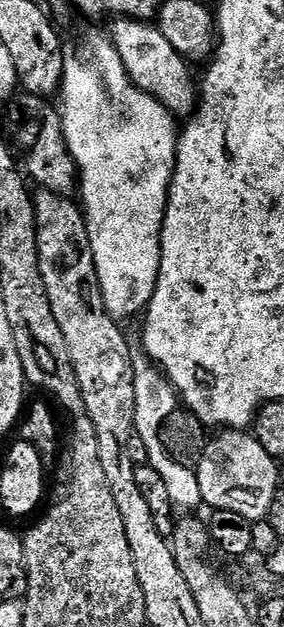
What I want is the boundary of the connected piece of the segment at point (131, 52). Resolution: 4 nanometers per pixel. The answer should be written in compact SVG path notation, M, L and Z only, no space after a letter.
M115 19L111 25L109 40L120 53L121 63L129 79L141 91L150 93L164 105L172 115L190 115L197 104L197 81L191 78L192 66L161 35L154 24L142 25L139 19Z

